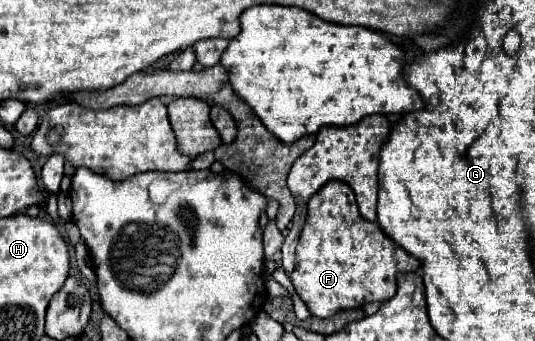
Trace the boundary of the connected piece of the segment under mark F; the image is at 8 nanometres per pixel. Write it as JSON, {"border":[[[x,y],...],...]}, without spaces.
{"border":[[[334,180],[322,186],[308,202],[290,282],[312,316],[330,318],[338,310],[390,300],[396,294],[398,274],[408,274],[418,268],[420,260],[394,244],[378,222],[368,222],[360,216],[352,188],[346,182]]]}

